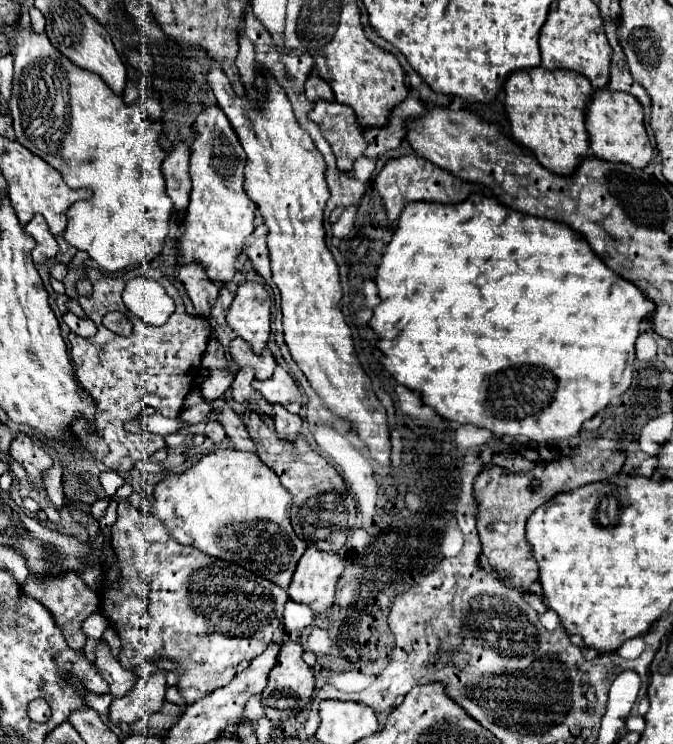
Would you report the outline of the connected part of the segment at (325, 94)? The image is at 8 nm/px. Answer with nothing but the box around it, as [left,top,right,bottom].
[305,73,335,101]

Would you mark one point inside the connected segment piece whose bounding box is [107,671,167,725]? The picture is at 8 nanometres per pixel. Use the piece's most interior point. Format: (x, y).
(149, 693)

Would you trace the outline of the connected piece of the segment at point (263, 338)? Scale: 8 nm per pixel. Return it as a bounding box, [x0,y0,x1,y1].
[227,281,271,353]

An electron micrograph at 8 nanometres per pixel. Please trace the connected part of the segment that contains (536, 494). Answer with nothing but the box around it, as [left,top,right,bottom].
[475,439,627,589]

